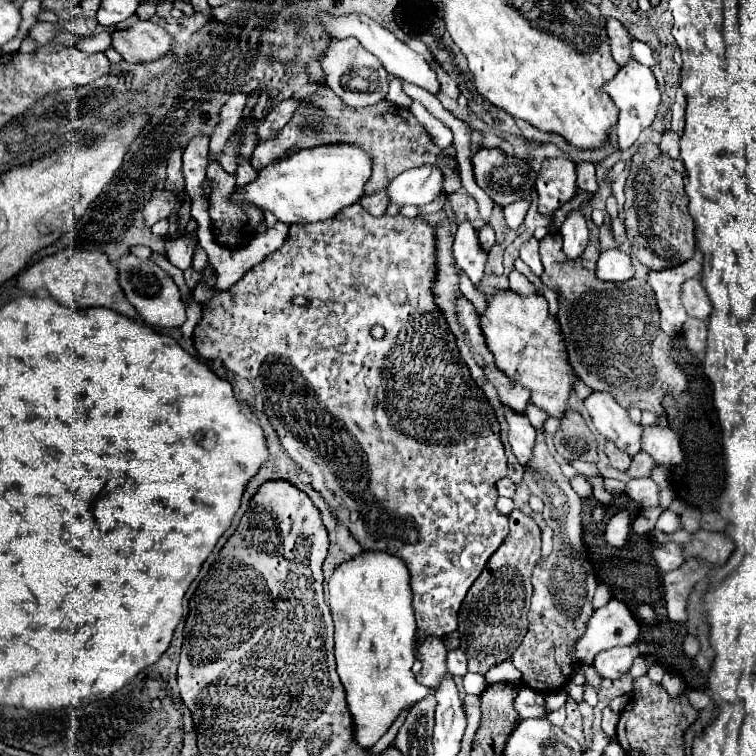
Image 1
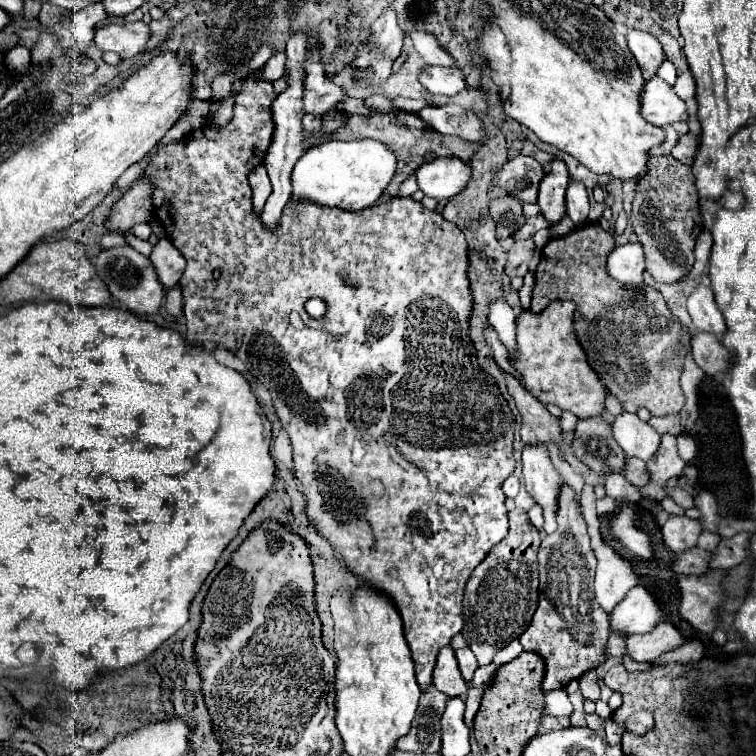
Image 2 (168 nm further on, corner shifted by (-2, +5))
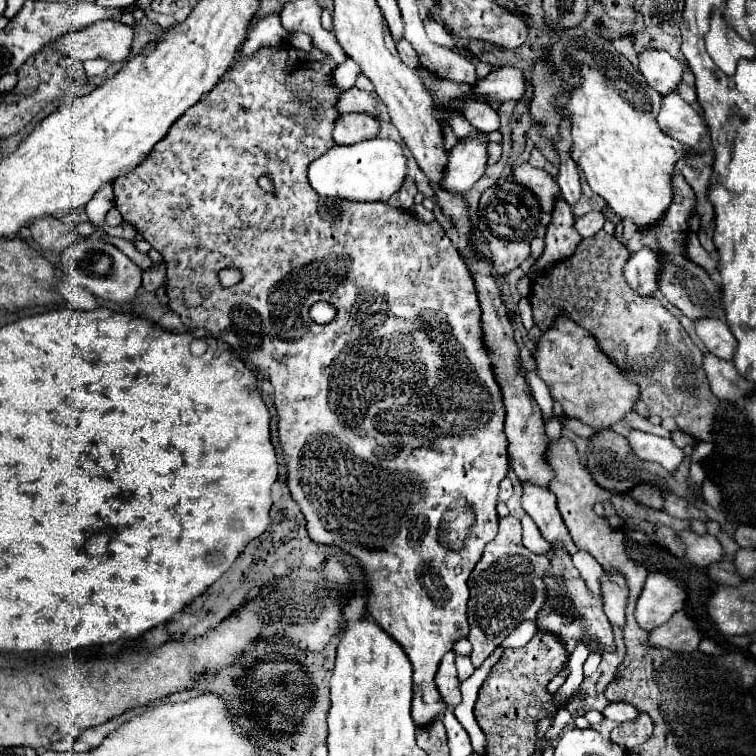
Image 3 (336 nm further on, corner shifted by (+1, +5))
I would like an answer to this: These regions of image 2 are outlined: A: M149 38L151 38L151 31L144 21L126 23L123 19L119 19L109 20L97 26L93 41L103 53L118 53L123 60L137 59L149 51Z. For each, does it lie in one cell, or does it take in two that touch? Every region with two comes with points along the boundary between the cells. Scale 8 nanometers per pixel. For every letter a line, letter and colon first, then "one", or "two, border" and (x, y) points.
A: one

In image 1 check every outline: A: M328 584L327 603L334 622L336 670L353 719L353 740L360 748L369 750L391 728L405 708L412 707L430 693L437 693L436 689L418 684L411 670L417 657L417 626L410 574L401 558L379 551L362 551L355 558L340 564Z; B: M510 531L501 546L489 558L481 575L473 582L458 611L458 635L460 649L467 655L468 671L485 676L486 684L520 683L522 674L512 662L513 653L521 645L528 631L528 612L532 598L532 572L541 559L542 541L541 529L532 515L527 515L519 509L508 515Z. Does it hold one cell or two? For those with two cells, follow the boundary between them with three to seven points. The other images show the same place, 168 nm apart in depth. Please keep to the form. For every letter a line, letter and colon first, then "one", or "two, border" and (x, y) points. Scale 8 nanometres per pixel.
A: one
B: two, border (511, 659), (495, 664), (484, 675)

